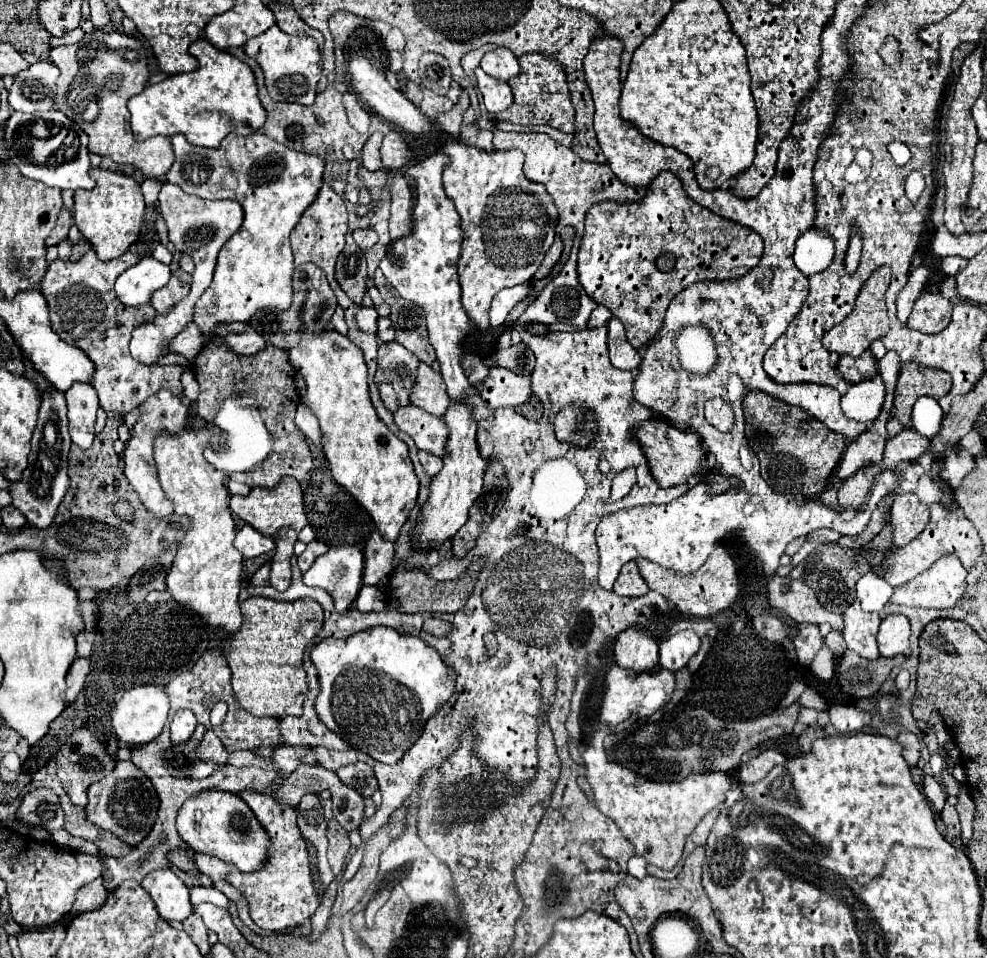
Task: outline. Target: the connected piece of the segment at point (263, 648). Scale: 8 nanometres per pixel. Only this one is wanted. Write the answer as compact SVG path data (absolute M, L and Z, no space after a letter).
M249 597L241 603L245 623L223 641L223 655L233 671L231 685L241 707L253 715L283 719L303 713L303 699L309 691L303 669L303 653L323 627L323 609L313 599L293 603L265 597Z

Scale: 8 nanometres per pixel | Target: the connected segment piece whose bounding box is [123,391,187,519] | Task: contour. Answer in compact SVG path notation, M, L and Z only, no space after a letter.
M159 391L153 397L149 397L149 401L145 401L141 405L139 423L131 429L131 439L127 441L125 451L123 451L127 481L131 483L133 491L139 495L141 503L157 519L163 519L163 517L171 515L173 505L165 497L165 493L163 493L163 489L159 485L159 479L157 479L157 465L155 465L155 459L153 459L153 443L161 433L169 433L169 435L181 433L185 429L185 425L187 425L187 407L179 401L179 397L173 397L169 391Z

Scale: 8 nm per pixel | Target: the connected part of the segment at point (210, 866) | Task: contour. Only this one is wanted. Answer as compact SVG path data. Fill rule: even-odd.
M245 791L239 797L251 807L251 811L255 813L259 823L265 827L265 831L271 837L269 865L257 873L241 873L239 869L233 869L231 865L223 865L223 861L213 861L213 857L203 857L195 853L197 869L203 875L207 875L211 881L225 879L237 891L241 891L249 903L249 915L257 927L267 929L267 931L281 931L287 927L303 925L303 921L309 919L319 907L319 897L313 887L309 853L307 853L305 839L297 827L295 809L281 805L273 801L269 795L263 795L257 791Z

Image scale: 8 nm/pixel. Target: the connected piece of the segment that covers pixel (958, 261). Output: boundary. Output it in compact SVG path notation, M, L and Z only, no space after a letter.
M945 257L945 259L941 259L941 271L945 275L957 275L965 267L967 267L967 259L963 259L963 257Z

